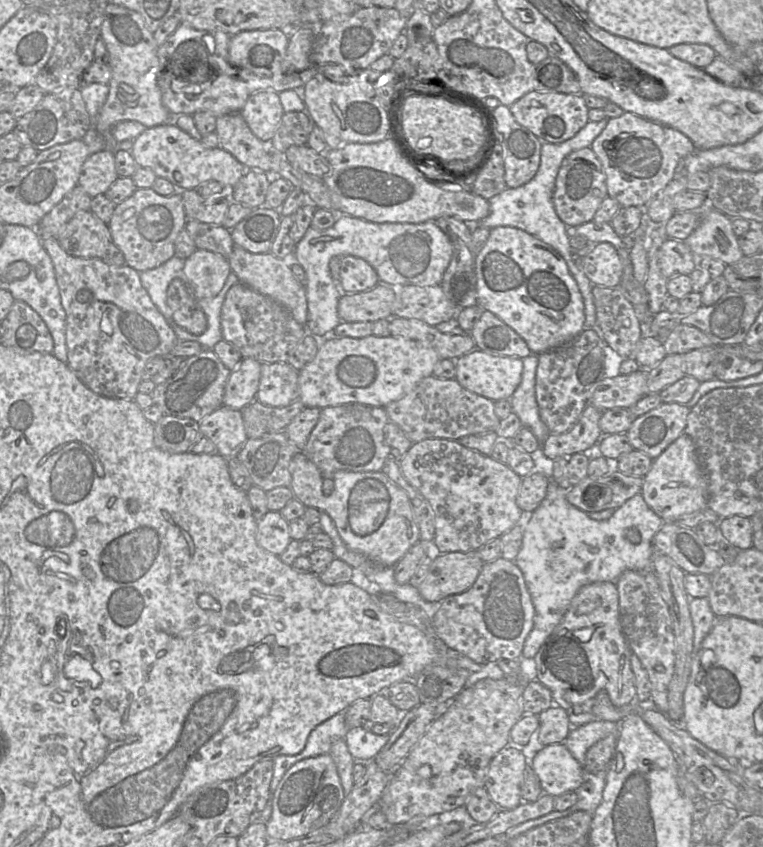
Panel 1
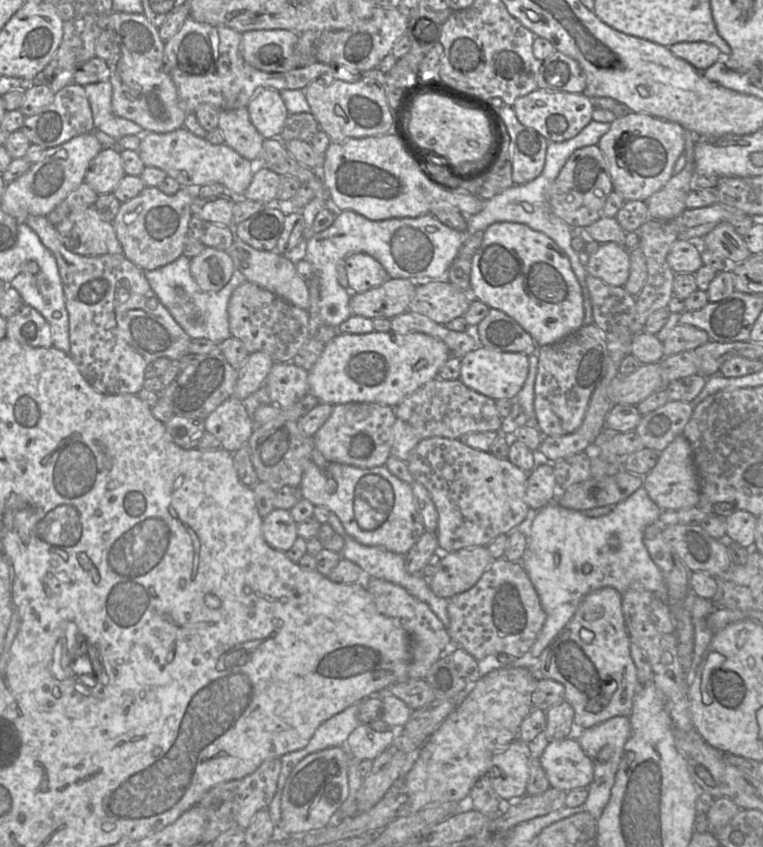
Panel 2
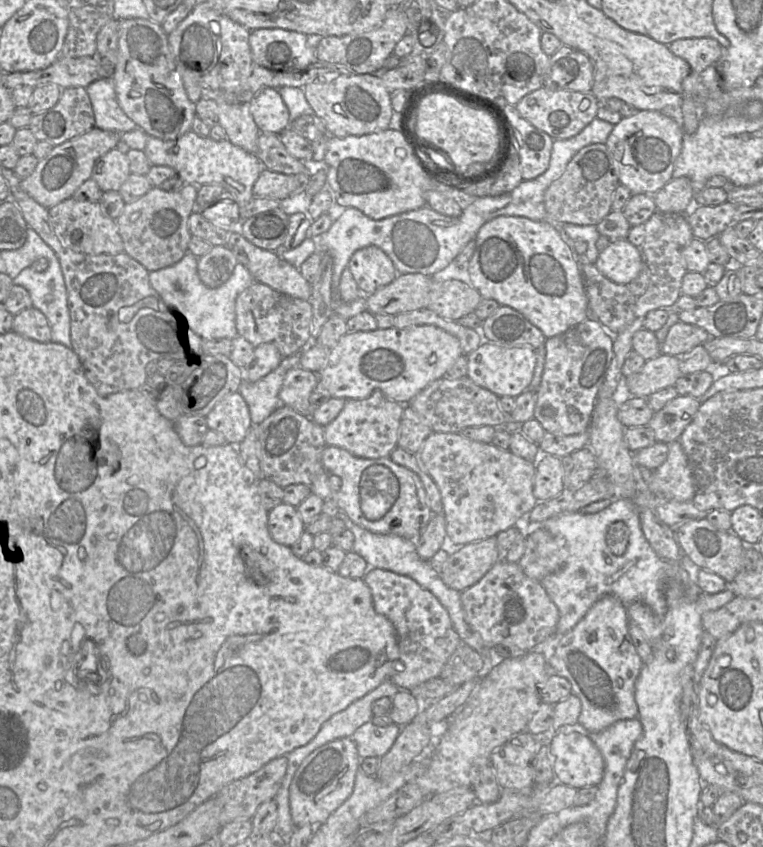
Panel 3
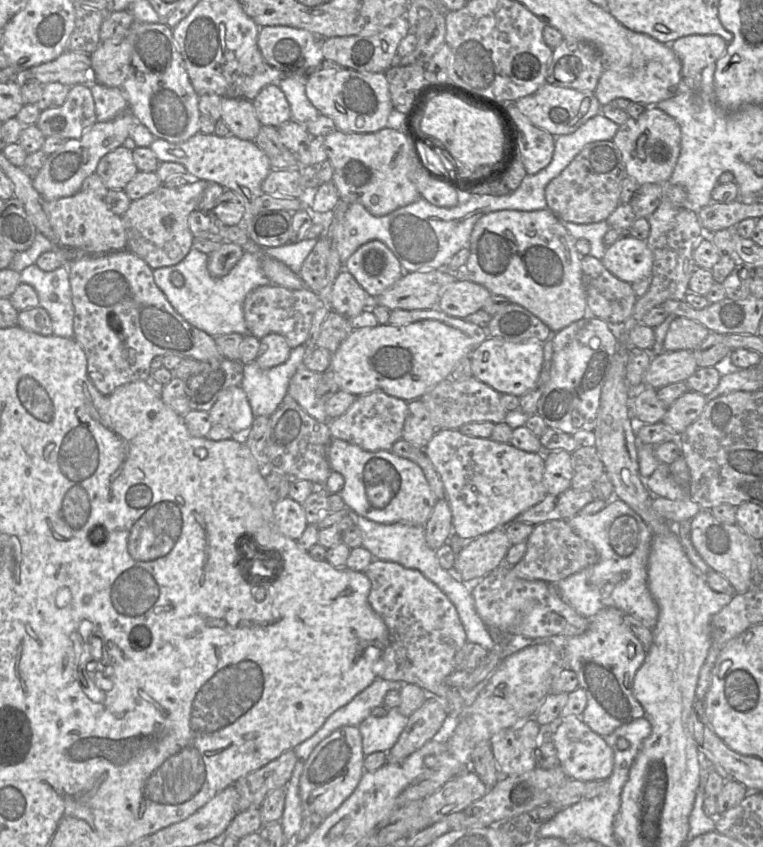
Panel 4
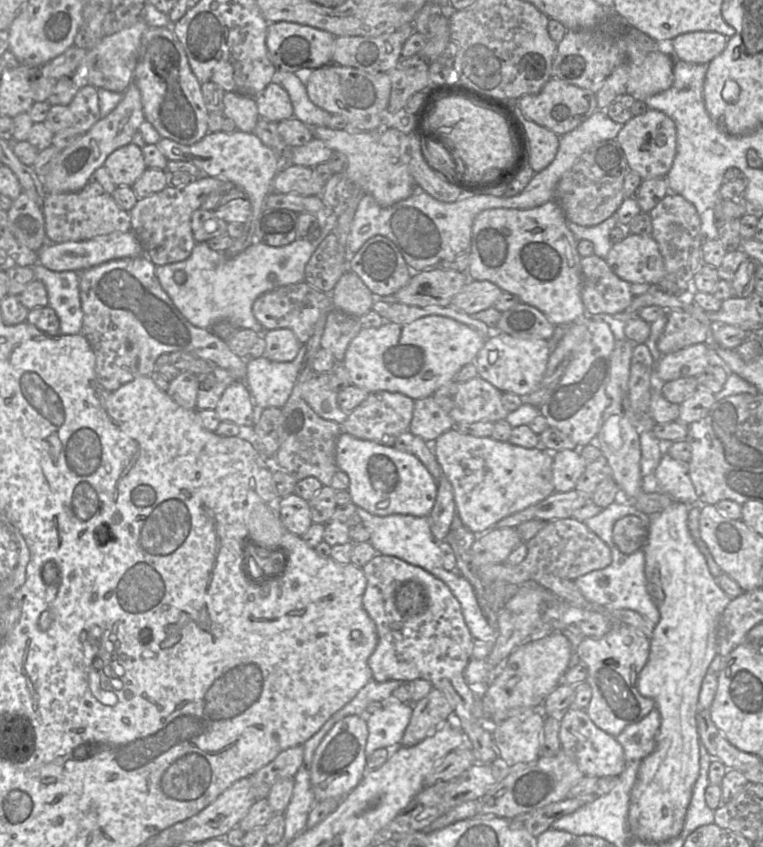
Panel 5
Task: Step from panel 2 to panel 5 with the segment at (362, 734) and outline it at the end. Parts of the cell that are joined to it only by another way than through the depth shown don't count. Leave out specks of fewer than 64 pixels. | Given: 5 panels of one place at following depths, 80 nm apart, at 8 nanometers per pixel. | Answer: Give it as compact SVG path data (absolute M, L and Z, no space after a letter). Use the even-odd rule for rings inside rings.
M390 700L381 710L366 715L368 738L365 746L366 758L380 748L394 749L400 742L408 726L413 711L411 703Z

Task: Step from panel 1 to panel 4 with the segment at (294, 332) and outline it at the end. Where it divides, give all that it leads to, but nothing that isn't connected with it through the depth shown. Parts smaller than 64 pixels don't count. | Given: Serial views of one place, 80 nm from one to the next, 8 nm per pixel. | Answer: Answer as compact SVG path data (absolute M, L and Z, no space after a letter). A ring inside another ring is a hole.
M268 284L247 294L243 302L244 320L249 333L259 340L268 334L277 333L286 339L291 349L295 349L307 340L314 313L319 305L318 294L307 287L291 290Z

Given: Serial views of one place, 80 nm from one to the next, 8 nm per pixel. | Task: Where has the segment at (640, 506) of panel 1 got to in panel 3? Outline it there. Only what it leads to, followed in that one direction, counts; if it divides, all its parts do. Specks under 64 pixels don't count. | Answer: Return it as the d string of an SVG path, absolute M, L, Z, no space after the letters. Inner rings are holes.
M639 477L637 479L637 493L636 495L632 498L632 499L628 499L628 498L622 498L622 499L616 499L615 501L613 501L608 507L606 507L605 509L595 513L595 514L584 514L581 512L572 512L572 513L565 513L565 514L560 514L554 517L551 517L543 522L541 522L540 525L541 527L543 527L545 530L547 530L548 532L550 532L553 536L555 537L561 537L564 539L564 543L565 543L565 547L568 550L568 558L565 562L564 567L553 574L550 574L546 577L544 577L540 583L541 585L544 587L546 593L548 594L548 596L550 597L550 599L553 601L553 603L556 605L556 607L558 608L559 611L559 620L556 626L556 630L555 630L555 635L556 636L563 636L564 634L566 634L567 632L569 632L588 612L588 610L591 608L591 606L601 597L605 596L605 595L613 595L616 598L618 598L622 604L624 606L628 606L632 603L635 602L640 602L645 604L646 606L648 606L652 612L656 615L656 616L660 616L661 619L664 618L668 607L667 607L667 600L666 600L666 588L669 585L669 583L683 583L684 585L689 585L689 581L690 578L687 574L687 572L685 572L679 564L679 561L668 561L665 559L660 558L655 551L653 550L653 548L651 547L651 545L649 544L649 542L647 541L647 539L644 536L642 527L641 527L641 522L640 522L640 515L639 515L639 508L650 508L652 510L655 509L655 507L661 502L661 501L670 501L670 500L664 500L661 496L657 496L654 493L652 493L648 487L646 482ZM616 521L622 521L626 524L626 526L629 529L630 532L630 537L629 537L629 543L628 543L628 547L626 552L621 555L621 556L616 556L614 555L611 550L609 549L607 543L606 543L606 534L608 531L609 526L616 522Z

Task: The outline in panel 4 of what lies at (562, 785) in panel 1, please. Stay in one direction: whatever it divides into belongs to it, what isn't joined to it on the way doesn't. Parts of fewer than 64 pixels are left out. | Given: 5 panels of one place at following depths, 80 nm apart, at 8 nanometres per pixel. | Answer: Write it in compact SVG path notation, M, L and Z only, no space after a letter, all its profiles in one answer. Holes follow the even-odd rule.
M571 715L561 720L554 737L558 765L568 779L591 782L608 779L613 771L614 752L604 737L592 731L579 716Z

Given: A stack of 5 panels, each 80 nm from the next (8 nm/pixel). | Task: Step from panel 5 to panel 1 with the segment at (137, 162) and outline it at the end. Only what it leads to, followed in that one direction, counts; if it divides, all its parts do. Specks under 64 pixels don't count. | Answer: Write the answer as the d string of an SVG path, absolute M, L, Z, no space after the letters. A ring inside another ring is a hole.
M104 149L90 154L82 165L78 186L94 198L104 194L119 178L115 168L115 150Z

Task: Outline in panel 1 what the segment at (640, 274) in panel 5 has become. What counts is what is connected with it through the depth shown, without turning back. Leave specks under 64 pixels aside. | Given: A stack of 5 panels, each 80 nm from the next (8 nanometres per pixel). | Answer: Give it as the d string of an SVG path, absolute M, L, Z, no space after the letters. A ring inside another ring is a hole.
M602 242L583 257L582 271L593 285L613 288L620 284L623 265L615 247Z

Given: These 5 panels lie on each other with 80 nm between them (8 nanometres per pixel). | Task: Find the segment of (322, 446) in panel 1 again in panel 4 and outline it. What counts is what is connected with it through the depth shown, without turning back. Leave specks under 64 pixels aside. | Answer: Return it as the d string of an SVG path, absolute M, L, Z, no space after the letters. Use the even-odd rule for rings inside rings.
M376 390L369 394L358 396L349 409L335 419L329 419L328 426L333 439L341 439L348 443L357 445L370 452L380 450L391 450L393 444L402 437L405 418L408 410L408 402Z

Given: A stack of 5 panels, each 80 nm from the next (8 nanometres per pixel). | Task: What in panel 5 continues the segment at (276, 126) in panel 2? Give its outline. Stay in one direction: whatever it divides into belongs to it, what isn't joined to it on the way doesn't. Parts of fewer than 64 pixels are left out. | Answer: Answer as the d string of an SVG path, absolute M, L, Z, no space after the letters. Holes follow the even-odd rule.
M274 82L268 84L254 99L259 117L266 121L279 123L294 116L287 91Z

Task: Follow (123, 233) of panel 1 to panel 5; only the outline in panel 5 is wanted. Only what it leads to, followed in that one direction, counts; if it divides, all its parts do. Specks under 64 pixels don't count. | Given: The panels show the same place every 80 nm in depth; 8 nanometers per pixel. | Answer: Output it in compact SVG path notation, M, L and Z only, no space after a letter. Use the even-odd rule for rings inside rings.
M206 177L193 179L184 188L168 185L158 193L139 199L129 214L131 231L138 239L144 255L155 266L163 266L186 260L191 255L196 244L191 229L193 212L200 209L202 203L211 193L225 194L233 188L236 187L225 180Z

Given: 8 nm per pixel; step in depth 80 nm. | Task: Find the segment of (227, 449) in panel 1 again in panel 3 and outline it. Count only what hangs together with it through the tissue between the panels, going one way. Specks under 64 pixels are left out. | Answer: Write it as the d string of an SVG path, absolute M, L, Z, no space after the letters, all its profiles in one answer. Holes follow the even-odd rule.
M239 391L219 401L206 417L207 426L224 435L226 443L239 445L252 426L248 405Z

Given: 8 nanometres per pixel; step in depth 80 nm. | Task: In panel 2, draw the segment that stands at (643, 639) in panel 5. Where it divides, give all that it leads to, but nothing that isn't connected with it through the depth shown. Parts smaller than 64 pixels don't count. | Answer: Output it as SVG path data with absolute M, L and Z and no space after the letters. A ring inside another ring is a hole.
M604 587L587 594L572 618L538 658L541 678L555 680L564 686L564 701L573 707L576 725L590 728L613 717L631 715L640 683L630 653L630 637L623 616L621 593L614 588Z

